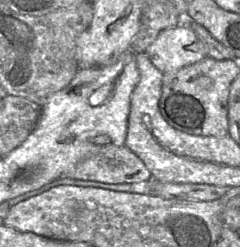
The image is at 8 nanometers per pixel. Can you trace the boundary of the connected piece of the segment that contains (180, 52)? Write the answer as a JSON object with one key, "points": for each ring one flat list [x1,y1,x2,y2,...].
{"points":[[188,22,160,32,145,54,163,74,192,65,207,57,204,44]]}

